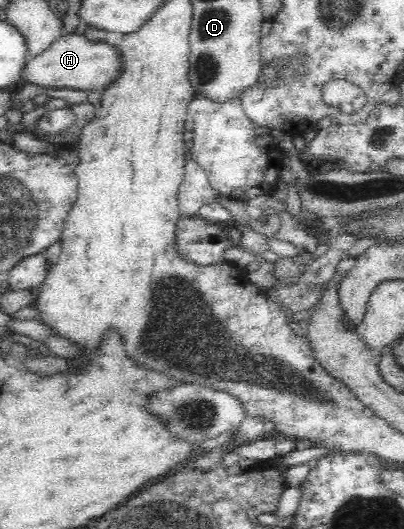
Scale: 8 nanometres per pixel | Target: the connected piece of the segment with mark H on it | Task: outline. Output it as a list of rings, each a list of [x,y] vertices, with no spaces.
[[[75,32],[57,37],[41,54],[23,64],[19,84],[37,84],[43,88],[73,89],[102,92],[117,77],[117,53],[107,42],[95,43]]]

